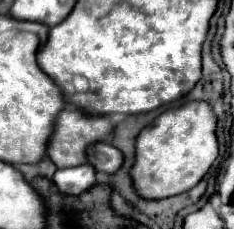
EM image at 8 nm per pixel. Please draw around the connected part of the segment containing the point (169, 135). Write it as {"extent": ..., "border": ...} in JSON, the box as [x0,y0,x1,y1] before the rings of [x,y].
{"extent":[132,101,218,199],"border":[[[188,101],[160,113],[136,139],[136,163],[132,167],[136,191],[146,199],[160,199],[198,185],[218,157],[216,125],[218,117],[206,101]]]}

